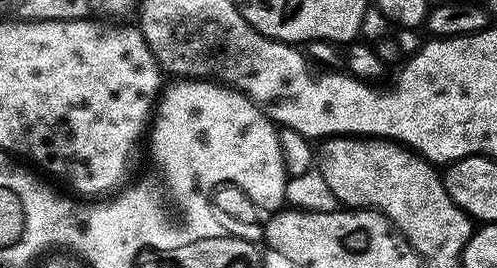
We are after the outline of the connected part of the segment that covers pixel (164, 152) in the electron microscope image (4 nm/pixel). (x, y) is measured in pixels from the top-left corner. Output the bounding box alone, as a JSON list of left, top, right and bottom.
[151,81,287,208]

